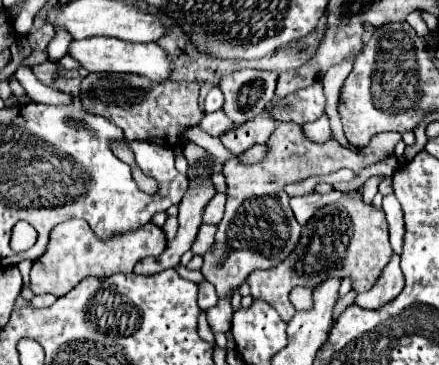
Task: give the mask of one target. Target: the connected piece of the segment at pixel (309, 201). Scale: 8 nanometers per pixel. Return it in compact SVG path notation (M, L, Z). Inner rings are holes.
M332 191L326 195L320 193L310 193L310 195L300 195L300 197L292 197L290 199L290 207L294 211L296 220L301 226L306 225L310 221L310 217L316 214L321 207L337 202L344 195L354 195L354 191L348 193L340 193L340 191ZM298 209L298 211L296 211Z

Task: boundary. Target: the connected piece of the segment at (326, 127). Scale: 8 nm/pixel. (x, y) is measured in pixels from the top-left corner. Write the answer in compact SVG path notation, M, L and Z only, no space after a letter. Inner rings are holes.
M324 113L320 119L316 119L314 123L308 123L308 125L302 125L304 133L312 139L312 141L326 141L330 139L330 121L328 121L328 115Z

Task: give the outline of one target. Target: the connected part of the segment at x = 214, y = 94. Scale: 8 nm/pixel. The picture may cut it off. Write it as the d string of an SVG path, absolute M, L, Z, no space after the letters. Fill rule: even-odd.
M214 87L208 95L206 95L206 101L204 101L204 111L206 113L212 113L212 111L220 111L224 105L224 95L218 87Z

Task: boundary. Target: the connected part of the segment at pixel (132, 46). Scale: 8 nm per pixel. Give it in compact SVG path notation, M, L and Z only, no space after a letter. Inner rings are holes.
M88 37L82 41L72 41L68 53L90 73L134 73L148 77L154 83L164 83L174 71L172 59L158 43L128 43L114 37Z

